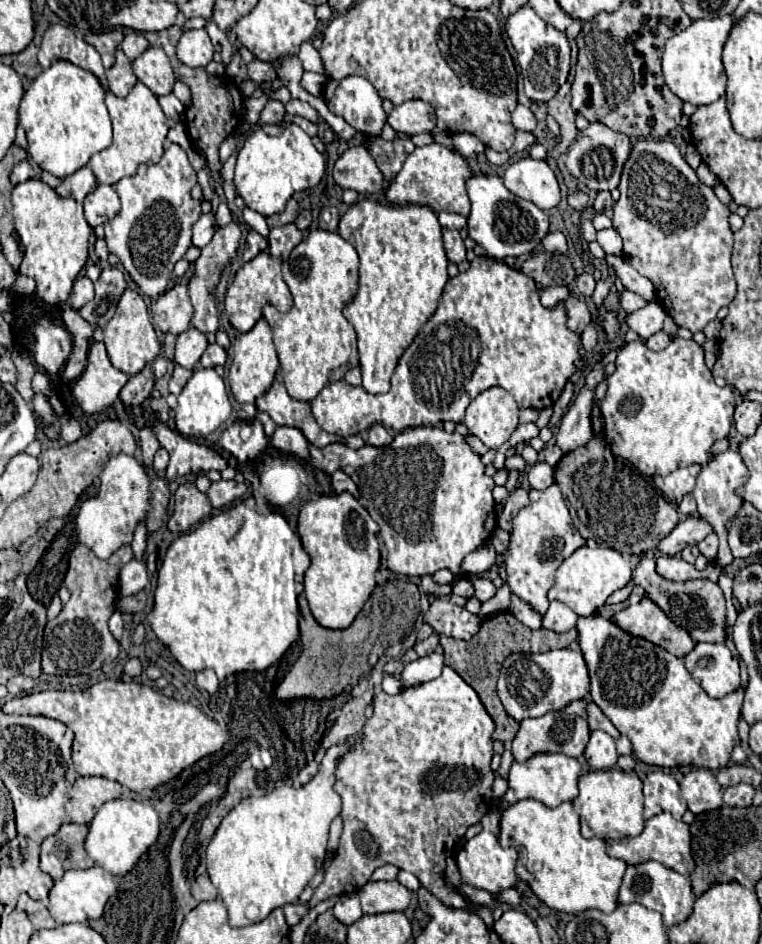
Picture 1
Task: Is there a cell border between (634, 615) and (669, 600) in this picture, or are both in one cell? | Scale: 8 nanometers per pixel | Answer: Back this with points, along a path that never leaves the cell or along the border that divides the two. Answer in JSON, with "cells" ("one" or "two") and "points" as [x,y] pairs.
{"cells":"two","points":[[646,596],[654,604],[657,604],[660,610],[674,624],[680,626],[681,629],[687,630],[690,636],[692,636],[693,641],[697,643]]}

